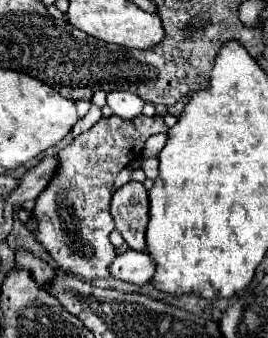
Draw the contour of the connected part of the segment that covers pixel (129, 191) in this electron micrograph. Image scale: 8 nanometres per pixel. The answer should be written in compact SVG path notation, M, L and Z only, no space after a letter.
M127 182L113 192L111 216L131 250L145 250L145 228L149 220L149 196L141 182Z

